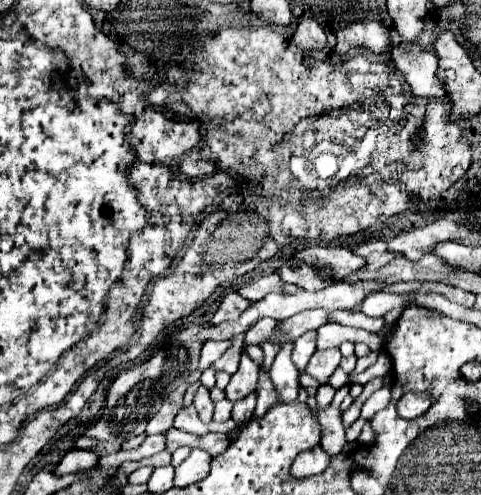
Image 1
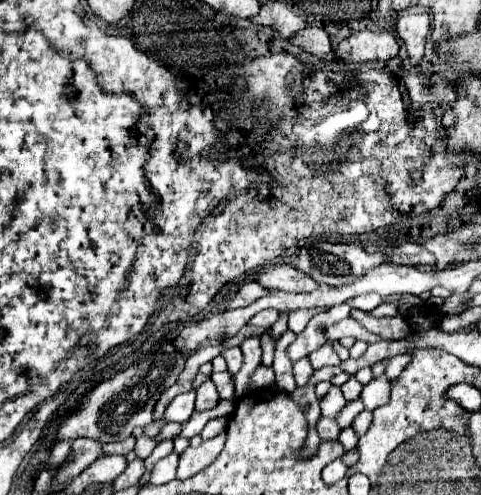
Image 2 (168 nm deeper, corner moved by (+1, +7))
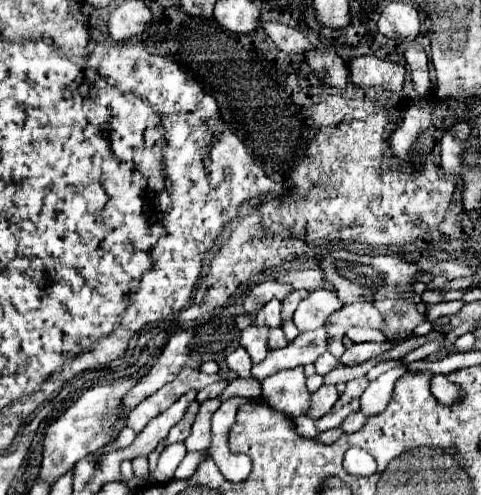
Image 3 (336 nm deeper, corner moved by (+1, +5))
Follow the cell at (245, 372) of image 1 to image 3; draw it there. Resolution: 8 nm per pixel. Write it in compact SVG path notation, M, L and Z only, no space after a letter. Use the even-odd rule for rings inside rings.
M249 325L241 333L239 345L251 355L253 363L261 363L265 359L267 351L269 351L267 335L269 335L269 327L259 327L259 325Z

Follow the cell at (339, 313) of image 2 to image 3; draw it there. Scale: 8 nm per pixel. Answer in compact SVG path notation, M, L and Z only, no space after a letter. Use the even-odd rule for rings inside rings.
M325 327L299 333L287 347L273 349L267 357L253 365L253 377L263 381L283 369L293 369L299 365L315 363L321 353L327 351L327 333Z

